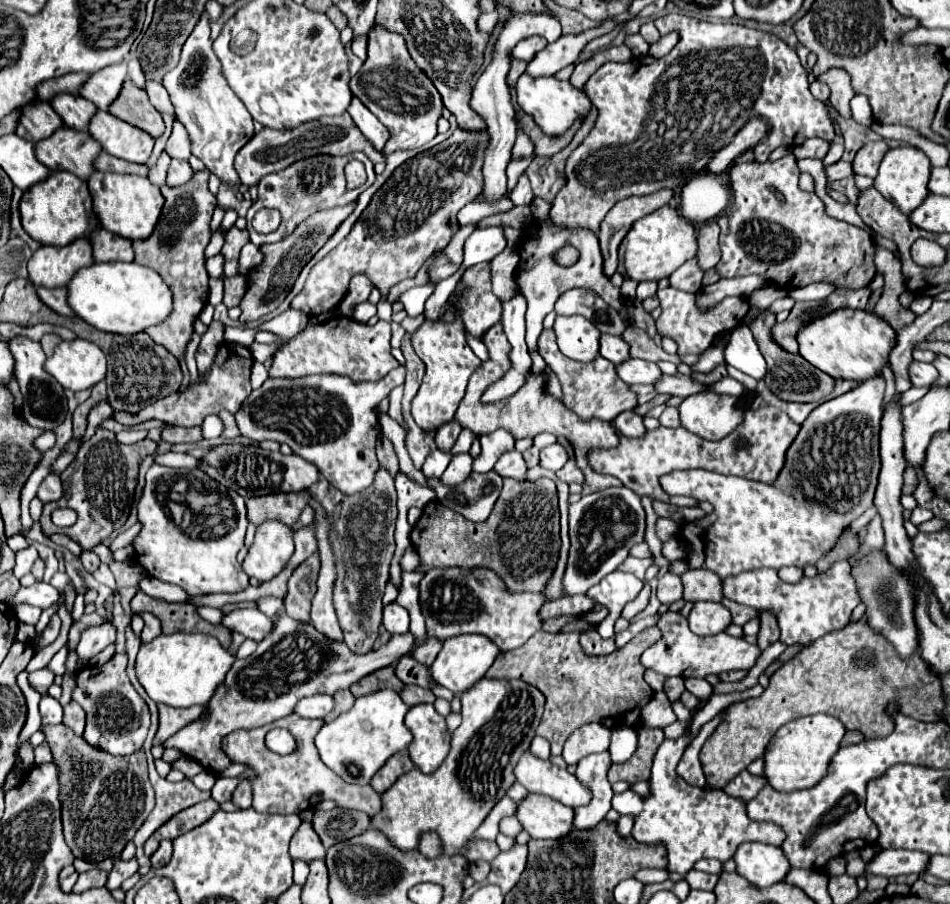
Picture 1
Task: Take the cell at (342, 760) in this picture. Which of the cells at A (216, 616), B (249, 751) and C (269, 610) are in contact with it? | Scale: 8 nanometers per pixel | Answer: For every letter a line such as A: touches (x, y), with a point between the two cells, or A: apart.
A: apart
B: touches (328, 766)
C: apart

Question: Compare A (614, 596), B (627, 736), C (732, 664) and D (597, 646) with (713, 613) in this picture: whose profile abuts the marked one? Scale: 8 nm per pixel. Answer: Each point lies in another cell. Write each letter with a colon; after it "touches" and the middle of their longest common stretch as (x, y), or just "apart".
A: apart
B: apart
C: touches (700, 634)
D: apart

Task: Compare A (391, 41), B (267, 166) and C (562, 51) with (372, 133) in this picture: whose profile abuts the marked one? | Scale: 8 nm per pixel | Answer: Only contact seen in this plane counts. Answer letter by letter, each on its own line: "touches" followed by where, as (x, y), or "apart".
A: touches (377, 118)
B: touches (362, 132)
C: apart

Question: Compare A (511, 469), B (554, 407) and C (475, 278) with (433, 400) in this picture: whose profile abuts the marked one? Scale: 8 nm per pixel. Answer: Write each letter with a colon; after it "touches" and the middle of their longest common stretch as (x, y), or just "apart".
A: apart
B: touches (466, 388)
C: touches (462, 320)

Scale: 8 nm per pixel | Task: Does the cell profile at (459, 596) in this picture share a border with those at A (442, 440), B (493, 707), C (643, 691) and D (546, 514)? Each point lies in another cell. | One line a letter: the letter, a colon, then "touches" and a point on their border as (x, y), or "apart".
A: apart
B: apart
C: touches (522, 644)
D: touches (485, 568)

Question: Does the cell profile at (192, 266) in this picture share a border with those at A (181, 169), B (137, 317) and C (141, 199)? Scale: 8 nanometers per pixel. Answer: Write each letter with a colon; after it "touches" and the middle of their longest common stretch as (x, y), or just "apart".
A: touches (182, 184)
B: touches (165, 284)
C: touches (157, 219)

